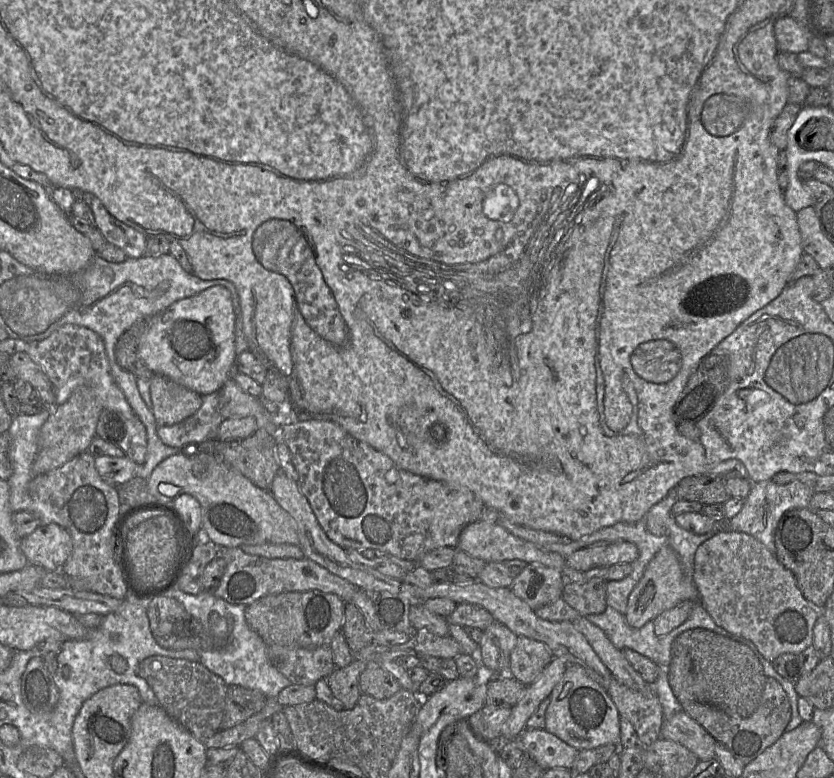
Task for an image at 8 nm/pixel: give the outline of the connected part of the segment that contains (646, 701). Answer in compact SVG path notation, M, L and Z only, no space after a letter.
M614 677L606 691L616 705L620 717L625 717L633 724L643 746L647 747L661 738L664 713L656 695L647 697L621 684Z

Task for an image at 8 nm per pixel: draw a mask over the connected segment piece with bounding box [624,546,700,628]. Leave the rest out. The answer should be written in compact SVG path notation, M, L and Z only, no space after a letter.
M662 546L650 560L642 578L630 593L624 616L629 626L641 628L662 612L683 601L700 602L699 592L692 578L684 573L675 550L671 546Z

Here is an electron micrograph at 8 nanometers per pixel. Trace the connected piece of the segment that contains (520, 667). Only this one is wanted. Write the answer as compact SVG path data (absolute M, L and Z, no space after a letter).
M518 636L506 674L527 686L538 678L553 657L543 642Z

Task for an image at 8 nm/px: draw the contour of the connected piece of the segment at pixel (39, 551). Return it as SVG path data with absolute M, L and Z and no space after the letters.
M57 523L40 525L21 540L20 549L29 565L41 566L47 572L62 569L72 553L68 531Z

